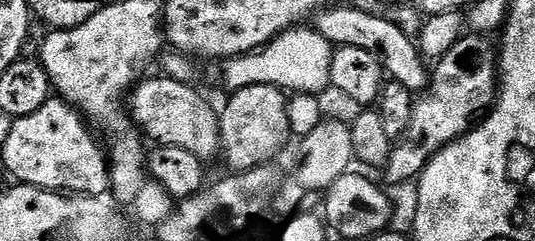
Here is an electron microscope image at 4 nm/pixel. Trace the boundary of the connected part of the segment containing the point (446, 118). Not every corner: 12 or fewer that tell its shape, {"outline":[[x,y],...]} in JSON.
{"outline":[[474,32],[434,63],[385,167],[414,183],[497,98],[497,50]]}

